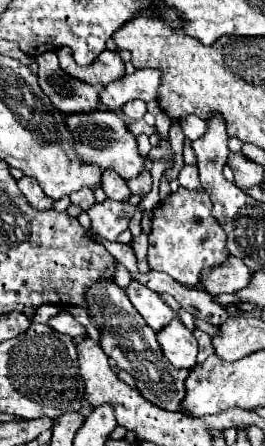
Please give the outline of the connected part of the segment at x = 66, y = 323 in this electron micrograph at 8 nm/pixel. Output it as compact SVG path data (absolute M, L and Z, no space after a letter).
M60 311L56 317L52 317L52 319L48 321L48 325L50 325L54 331L58 331L58 333L62 333L62 335L68 335L68 337L78 337L78 335L86 333L86 329L84 329L82 325L74 323L74 317L72 317L70 313L66 313L66 311Z

